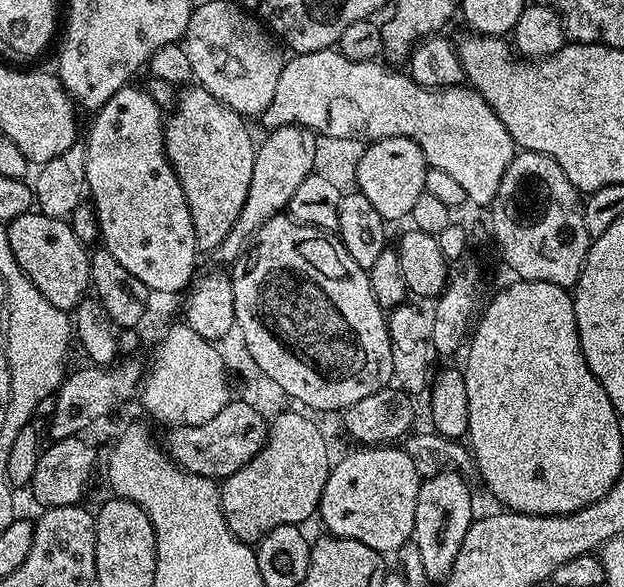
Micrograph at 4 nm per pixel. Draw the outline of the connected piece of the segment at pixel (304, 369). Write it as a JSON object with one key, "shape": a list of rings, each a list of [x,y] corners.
{"shape":[[[280,214],[269,218],[259,230],[253,234],[247,248],[230,265],[229,275],[233,286],[233,310],[235,322],[245,333],[246,345],[254,362],[269,377],[281,386],[285,394],[292,400],[300,400],[302,407],[316,408],[319,412],[335,412],[353,406],[353,402],[361,402],[361,398],[369,398],[377,390],[388,387],[392,383],[393,363],[390,353],[390,338],[387,333],[387,316],[385,309],[379,305],[373,294],[373,286],[368,269],[357,266],[353,258],[349,258],[349,250],[340,242],[338,235],[332,234],[326,228],[314,228],[308,224],[296,224],[290,215]]]}

